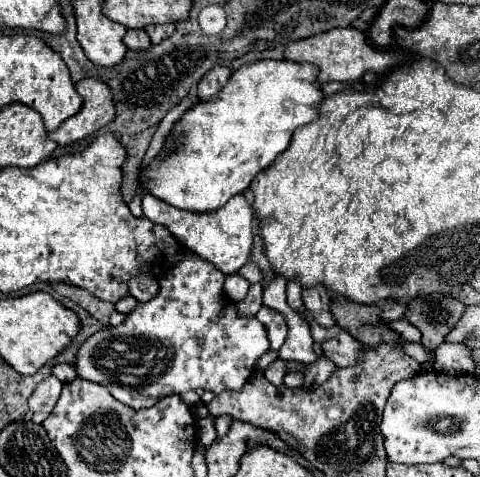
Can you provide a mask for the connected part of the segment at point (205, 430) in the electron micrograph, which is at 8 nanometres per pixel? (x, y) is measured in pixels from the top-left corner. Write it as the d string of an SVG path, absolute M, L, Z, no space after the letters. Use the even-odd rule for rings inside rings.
M209 416L200 419L197 423L197 426L197 439L200 440L198 443L205 446L206 448L210 447L217 437L214 427L214 418Z

